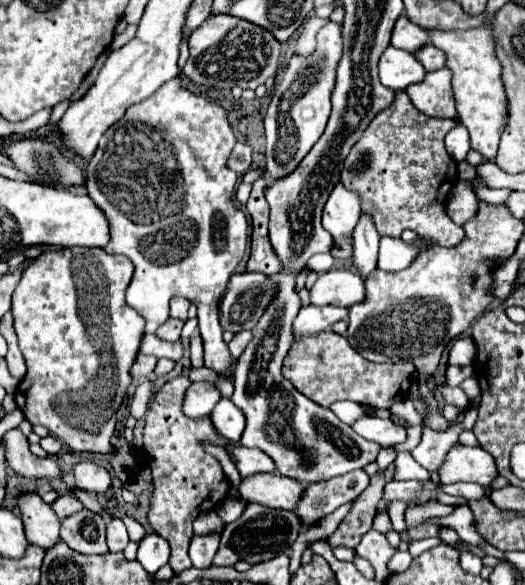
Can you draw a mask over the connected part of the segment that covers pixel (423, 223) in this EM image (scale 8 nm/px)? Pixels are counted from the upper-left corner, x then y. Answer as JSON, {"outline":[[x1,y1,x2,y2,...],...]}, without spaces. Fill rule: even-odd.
{"outline":[[406,91,396,93,396,103,392,107,386,107,372,119,364,135,356,141,352,147,350,155,344,161,344,169,340,175,340,181,344,187,350,187,360,193,362,197,362,211,372,215,374,225,380,235,390,235,390,237,400,237,404,229,412,229,422,237,430,237,436,241,440,247,456,247,458,243,464,241,464,229,452,223,452,219,446,213,446,199,450,189,454,187,452,183,458,181,458,171,456,171,456,161,448,155,444,147,444,137,446,133,456,127,458,121,452,119,432,119,410,103]]}

